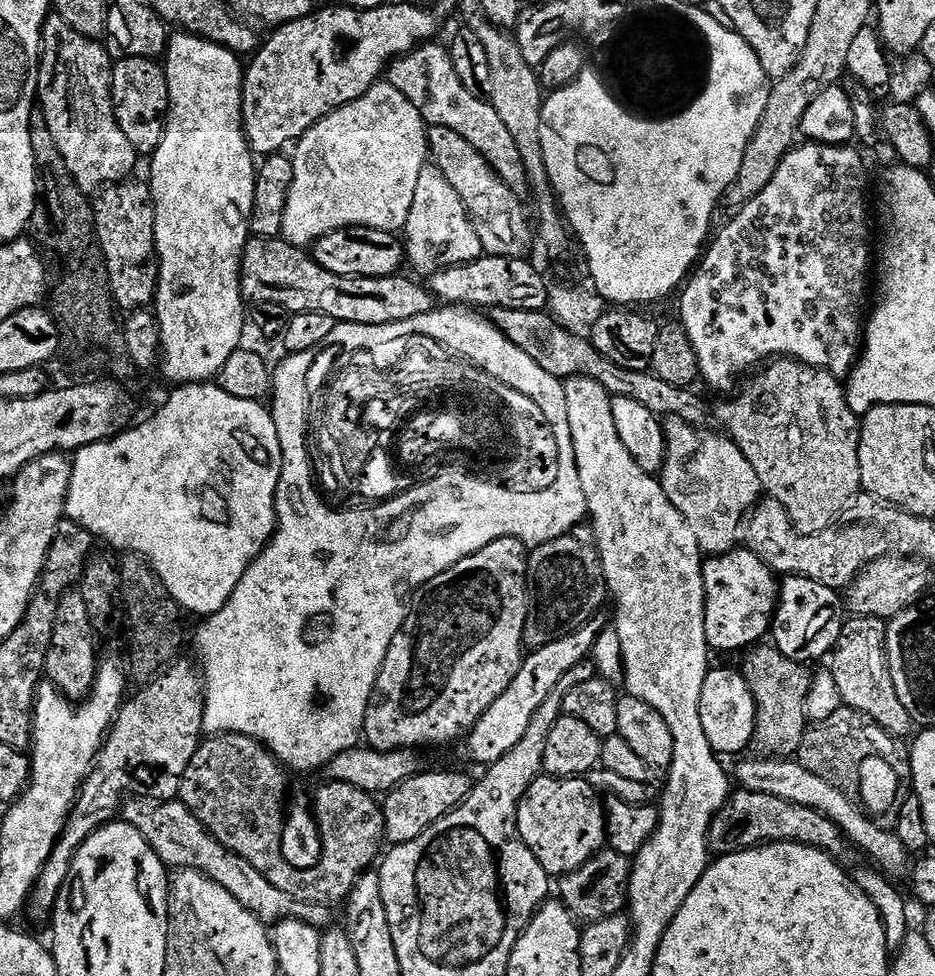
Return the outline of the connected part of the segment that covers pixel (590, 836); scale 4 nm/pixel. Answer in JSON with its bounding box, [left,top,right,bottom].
[516,774,605,878]

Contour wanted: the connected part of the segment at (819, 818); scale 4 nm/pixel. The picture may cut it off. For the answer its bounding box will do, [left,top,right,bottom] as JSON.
[708,788,850,858]

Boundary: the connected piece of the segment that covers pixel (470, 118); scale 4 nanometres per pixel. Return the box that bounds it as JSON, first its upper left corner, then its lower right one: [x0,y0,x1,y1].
[386,42,526,194]

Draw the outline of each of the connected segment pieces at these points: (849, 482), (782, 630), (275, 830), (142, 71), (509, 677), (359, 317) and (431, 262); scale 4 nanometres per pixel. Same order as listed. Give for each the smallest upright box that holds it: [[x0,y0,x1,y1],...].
[[714,358,862,536],[770,576,846,665],[178,732,386,906],[112,56,168,154],[363,536,529,752],[240,236,434,326],[402,162,485,278]]

